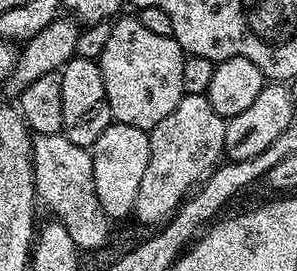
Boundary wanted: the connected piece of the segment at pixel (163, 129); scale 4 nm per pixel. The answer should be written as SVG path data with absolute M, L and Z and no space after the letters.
M183 95L181 102L156 127L149 129L150 157L148 166L144 170L144 178L140 182L140 194L136 194L133 215L138 216L137 223L154 224L158 226L178 211L179 204L193 193L194 189L206 179L208 173L217 168L223 159L226 147L224 146L224 130L226 120L216 110L212 110L212 102L205 96Z

